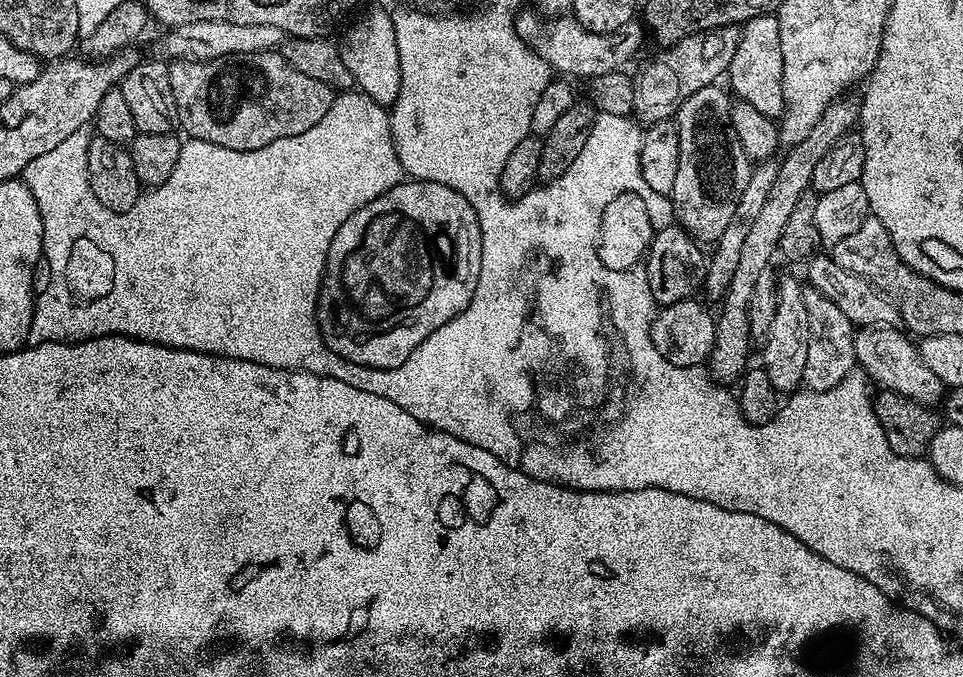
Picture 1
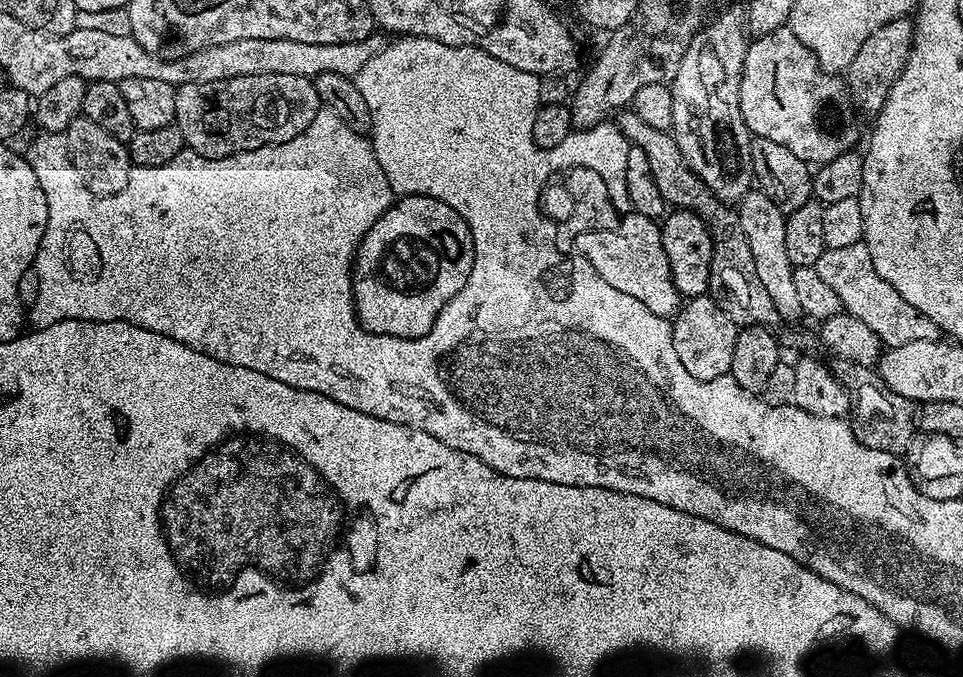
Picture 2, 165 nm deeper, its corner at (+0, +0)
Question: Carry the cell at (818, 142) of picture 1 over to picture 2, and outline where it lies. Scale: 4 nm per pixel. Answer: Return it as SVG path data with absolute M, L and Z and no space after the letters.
M911 19L886 22L886 26L878 26L878 30L874 30L874 34L870 34L866 42L862 42L858 54L854 54L854 62L850 62L846 70L848 94L852 98L853 105L859 111L861 108L868 118L875 117L876 113L882 110L894 82L902 74L912 49L913 31L914 24Z

